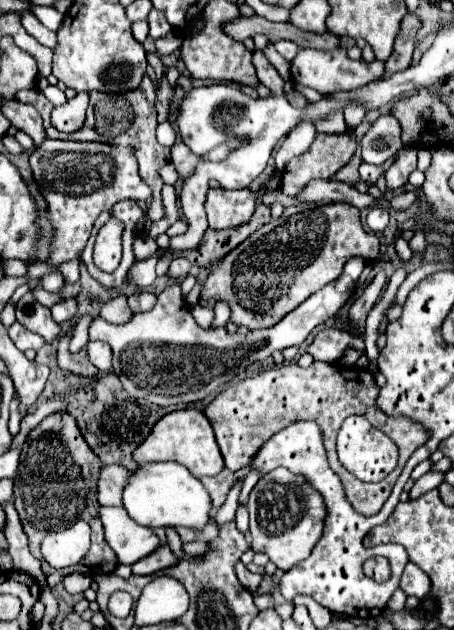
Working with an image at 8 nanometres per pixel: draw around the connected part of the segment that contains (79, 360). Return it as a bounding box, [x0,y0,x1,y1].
[57,332,97,378]

